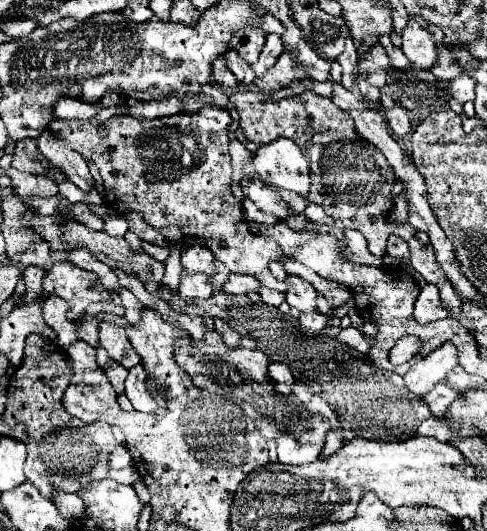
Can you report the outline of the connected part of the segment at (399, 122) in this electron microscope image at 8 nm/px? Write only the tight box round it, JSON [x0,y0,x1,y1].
[380,94,412,136]

